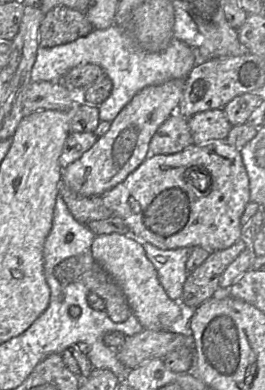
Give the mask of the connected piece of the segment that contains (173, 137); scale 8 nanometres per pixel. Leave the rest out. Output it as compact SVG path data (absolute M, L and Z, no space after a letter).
M177 112L167 118L153 135L149 144L152 155L178 153L194 144L187 118Z

